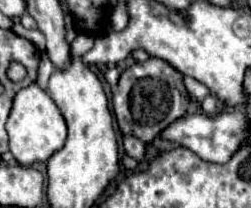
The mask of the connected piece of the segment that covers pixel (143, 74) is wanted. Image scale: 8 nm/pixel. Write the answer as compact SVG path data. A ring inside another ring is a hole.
M149 57L147 61L127 67L119 77L117 93L113 95L113 111L123 135L135 135L143 143L149 143L161 133L169 123L177 121L187 113L189 97L183 87L183 73L171 67L159 57Z

